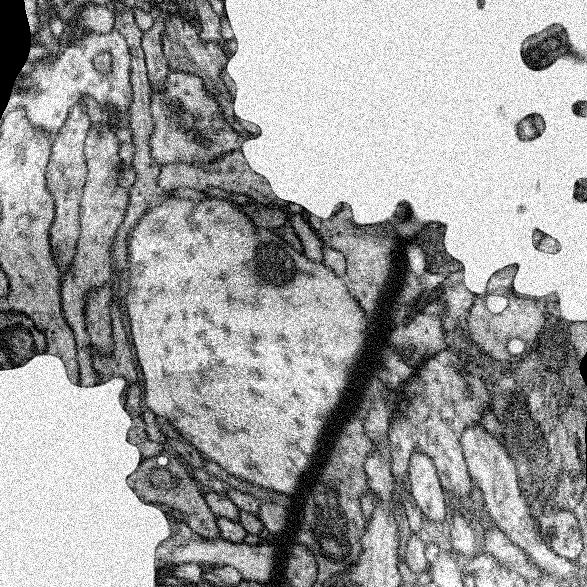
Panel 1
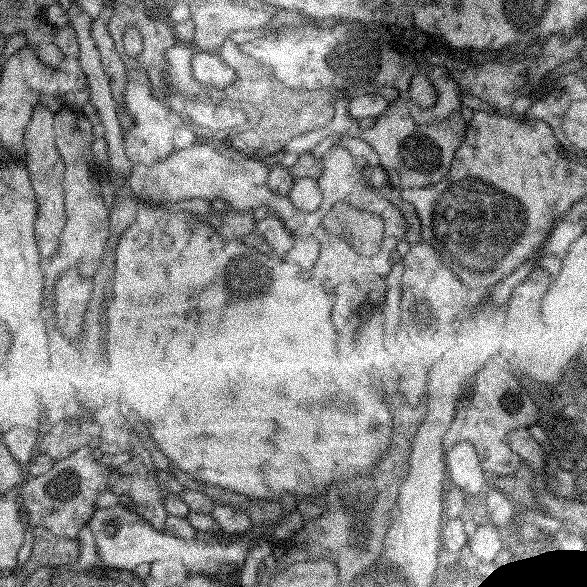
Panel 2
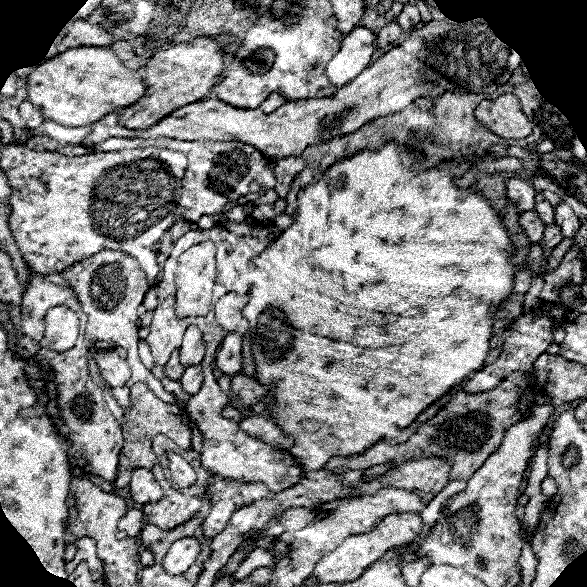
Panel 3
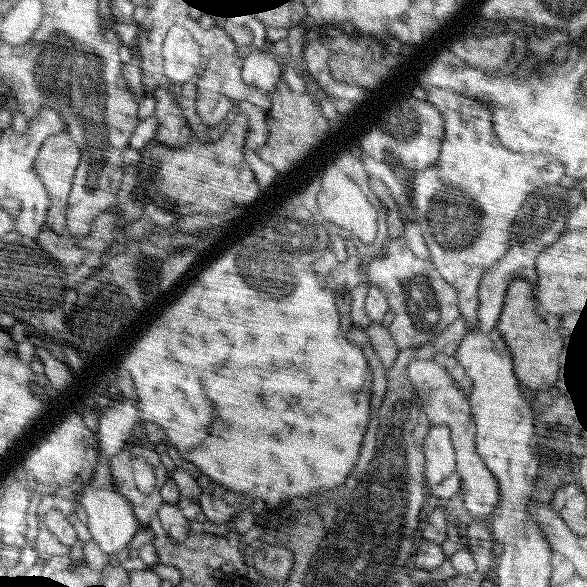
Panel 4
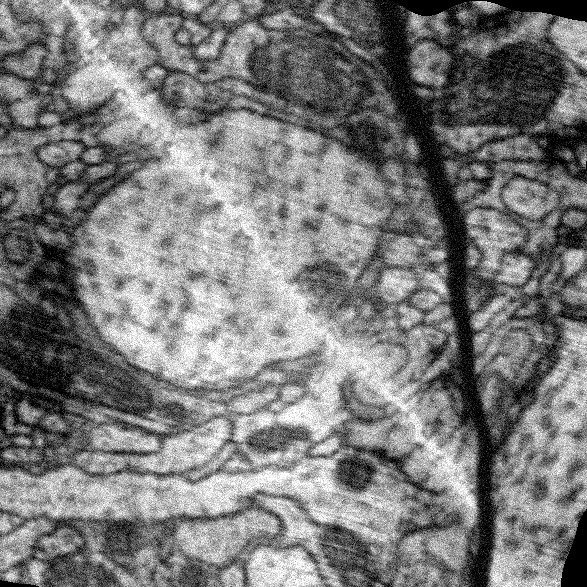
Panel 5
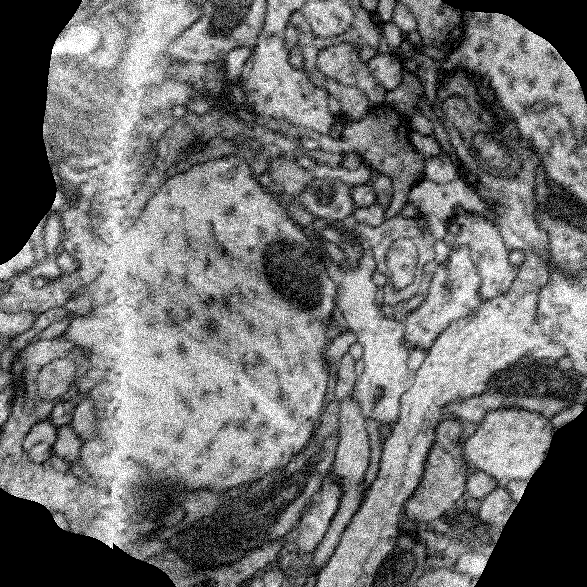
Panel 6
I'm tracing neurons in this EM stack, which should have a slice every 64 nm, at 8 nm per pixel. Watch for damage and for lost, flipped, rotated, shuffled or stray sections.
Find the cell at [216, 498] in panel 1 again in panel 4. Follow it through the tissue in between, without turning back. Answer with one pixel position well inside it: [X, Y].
[170, 494]

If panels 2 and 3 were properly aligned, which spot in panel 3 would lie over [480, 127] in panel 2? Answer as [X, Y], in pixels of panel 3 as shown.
[42, 259]

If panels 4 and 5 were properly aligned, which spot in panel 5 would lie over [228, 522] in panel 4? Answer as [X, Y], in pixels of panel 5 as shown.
[55, 206]

